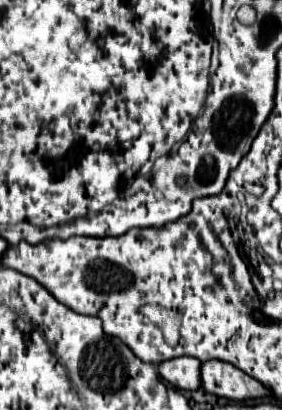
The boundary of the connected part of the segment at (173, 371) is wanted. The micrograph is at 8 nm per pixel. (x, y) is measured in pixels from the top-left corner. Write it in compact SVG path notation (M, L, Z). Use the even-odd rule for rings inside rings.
M178 356L178 358L162 362L158 366L158 372L176 390L190 390L190 392L194 392L194 390L202 388L200 366L202 366L202 362L198 362L198 358Z

